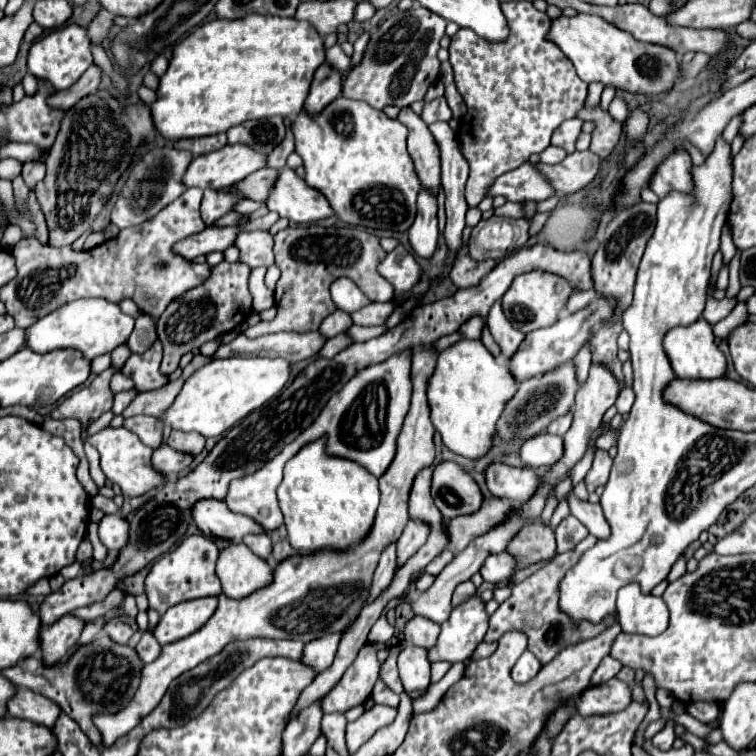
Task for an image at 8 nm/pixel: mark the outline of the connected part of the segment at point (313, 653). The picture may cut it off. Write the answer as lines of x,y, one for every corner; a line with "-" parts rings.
349,625
339,631
339,633
329,633
325,637
319,637
317,641
309,641
301,653
301,659
299,663
301,665
307,665
309,669
313,669
315,675
319,675
321,671
325,671
331,663
333,663
333,657
337,653
337,645
343,637
343,633
349,629

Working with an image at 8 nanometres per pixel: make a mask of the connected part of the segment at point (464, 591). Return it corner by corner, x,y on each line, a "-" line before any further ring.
471,580
465,581
456,587
454,596
459,597
461,595
461,603
463,603
465,599
468,599
471,595
474,595
476,590
477,588

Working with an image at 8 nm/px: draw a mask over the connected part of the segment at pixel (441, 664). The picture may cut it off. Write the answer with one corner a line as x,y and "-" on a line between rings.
437,661
437,663
433,663
433,665
431,665
431,681
437,683
439,679
443,679
443,675
447,673
447,669
449,669
451,665
453,665
453,663
449,663
449,661

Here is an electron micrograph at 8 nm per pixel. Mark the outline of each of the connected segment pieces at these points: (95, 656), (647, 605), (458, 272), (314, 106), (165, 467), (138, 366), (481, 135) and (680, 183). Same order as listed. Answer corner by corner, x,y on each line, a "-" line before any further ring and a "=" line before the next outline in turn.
101,635
93,643
71,653
67,663
57,663
53,669
45,669
41,665
41,659
37,655
31,655
9,669
3,669
3,675
13,685
31,689
55,701
93,743
101,745
101,737
97,737
97,729
93,729
93,713
117,713
117,709
123,709
137,691
141,667
143,663
137,657
135,649
117,645
107,635
=
629,583
617,593
617,619
625,633
655,637
667,629
669,611
661,597
643,595
637,583
=
465,227
463,229
463,243
461,243
461,249
457,251
455,255
455,261
453,261
453,267
451,267
451,281
463,289
465,285
477,285
477,281
481,277
485,277
485,273
489,273
489,269
493,269
495,261
493,259
485,259
485,261
473,261
469,257
469,235
471,235
473,227
=
323,63
313,79
311,93
305,99
305,111
311,115
321,113
333,99
337,99
341,93
341,73
333,71
327,63
=
161,445
153,453
153,467
157,467
163,475
181,473
185,467
189,467
193,461
193,455
181,453
169,445
=
155,341
143,355
129,357
129,377
135,381
137,391
153,391
167,385
167,377
159,373
161,363
161,343
=
501,1
501,11
507,19
507,25
509,25
509,37
505,41
485,41
483,37
479,37
475,31
463,27
459,29
453,37
451,37
451,45
449,45
449,63
453,67
453,75
455,75
455,85
457,85
457,91
461,93
465,105
467,105
467,113
461,117
461,125
459,125
459,131
457,131
457,143
459,143
459,149
461,149
461,155
467,159
469,163
469,179
467,179
467,185
465,185
465,201
469,207
477,207
489,187
495,183
495,179
511,169
517,169
519,165
523,165
525,161
529,161
531,155
539,155
541,151
545,151
549,147
549,141
551,141
551,135
553,131
567,119
573,119
579,109
585,105
585,97
587,97
587,85
577,77
573,65
569,65
569,59
561,53
561,49
557,49
553,43
547,43
545,41
545,33
549,33
549,17
547,13
541,13
533,7
531,1
=
673,149
673,153
669,153
665,157
665,161
661,161
649,181
649,189
657,195
657,197
665,197
671,189
679,189
679,191
691,191
693,183
691,183
691,157
689,153
681,151
681,149

